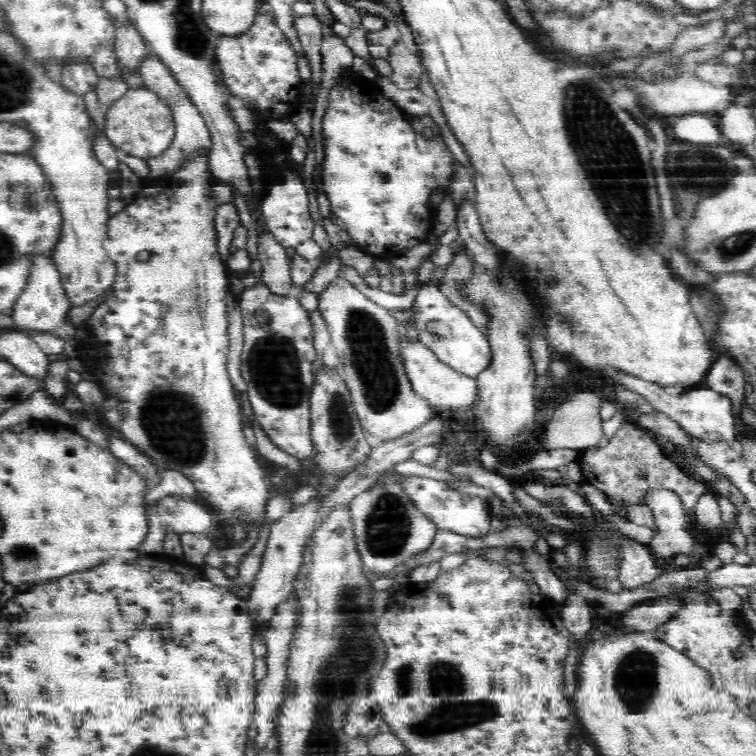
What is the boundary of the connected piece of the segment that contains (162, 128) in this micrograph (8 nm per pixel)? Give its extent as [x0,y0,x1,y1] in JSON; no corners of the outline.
[104,85,174,160]

